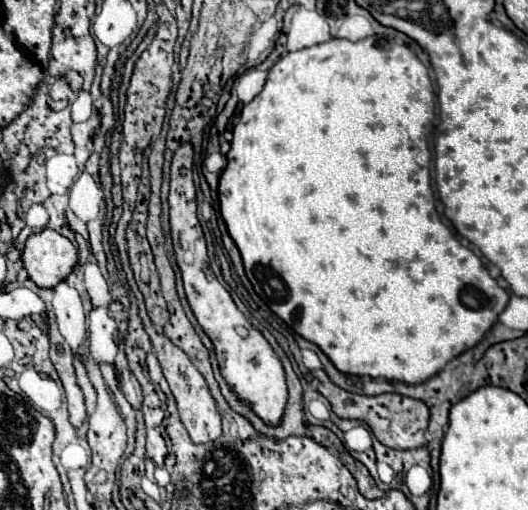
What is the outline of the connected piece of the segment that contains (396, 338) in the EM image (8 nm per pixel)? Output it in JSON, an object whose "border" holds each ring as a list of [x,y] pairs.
{"border":[[[370,36],[358,42],[332,38],[324,44],[316,44],[314,48],[288,52],[270,68],[262,92],[242,108],[240,122],[234,126],[234,140],[226,154],[228,166],[218,182],[218,200],[220,214],[240,250],[246,276],[270,310],[296,334],[320,346],[320,350],[344,374],[420,384],[440,372],[452,358],[474,348],[508,304],[506,290],[496,284],[480,258],[452,236],[452,232],[440,222],[434,208],[434,194],[430,188],[432,151],[426,139],[431,132],[433,118],[434,90],[426,66],[410,48],[388,38]]]}

